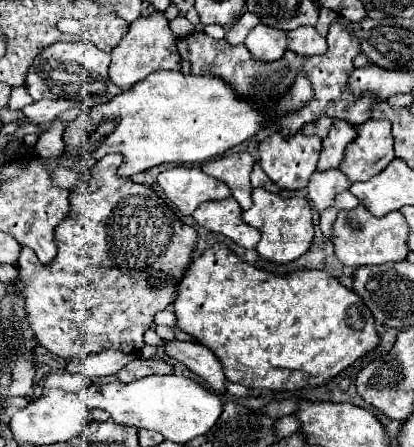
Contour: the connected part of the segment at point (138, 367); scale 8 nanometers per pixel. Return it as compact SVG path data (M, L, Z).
M136 358L134 362L130 362L128 366L124 366L118 372L118 380L128 384L132 380L138 380L138 378L144 378L144 376L152 376L152 374L174 374L174 368L172 368L172 364L168 364L164 360L142 360L142 358Z

